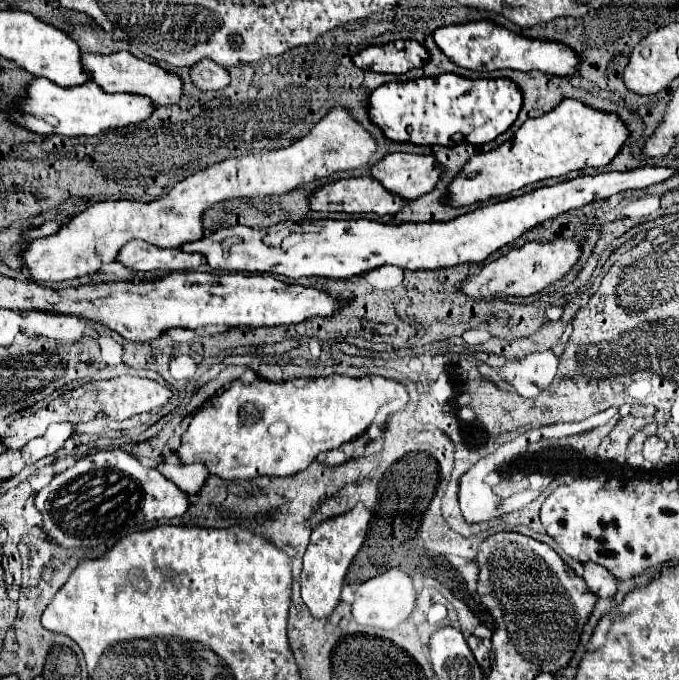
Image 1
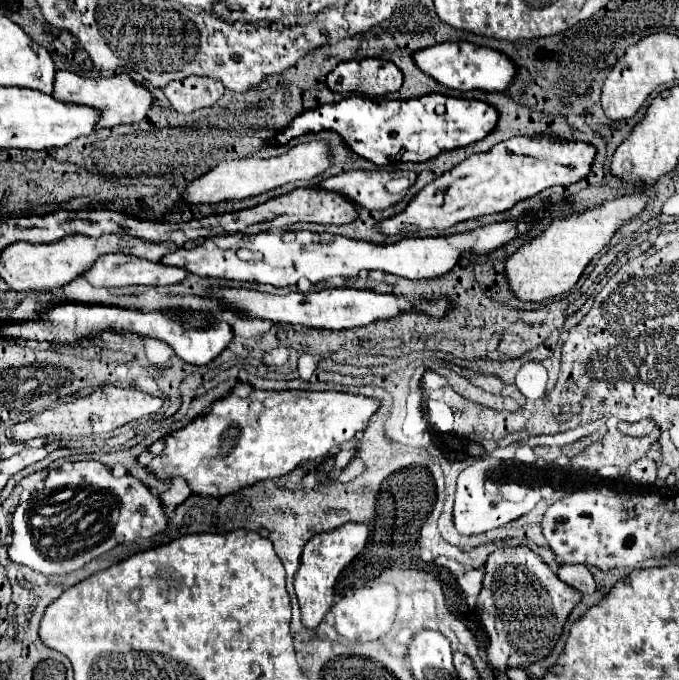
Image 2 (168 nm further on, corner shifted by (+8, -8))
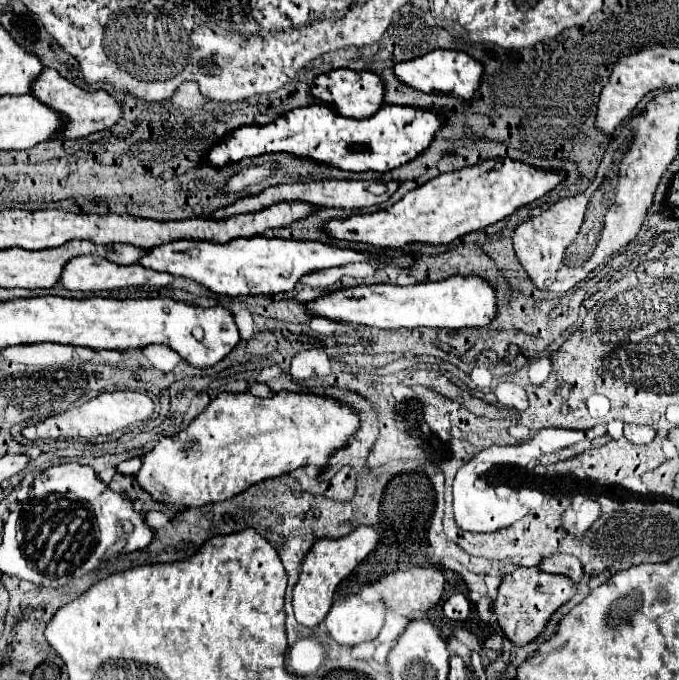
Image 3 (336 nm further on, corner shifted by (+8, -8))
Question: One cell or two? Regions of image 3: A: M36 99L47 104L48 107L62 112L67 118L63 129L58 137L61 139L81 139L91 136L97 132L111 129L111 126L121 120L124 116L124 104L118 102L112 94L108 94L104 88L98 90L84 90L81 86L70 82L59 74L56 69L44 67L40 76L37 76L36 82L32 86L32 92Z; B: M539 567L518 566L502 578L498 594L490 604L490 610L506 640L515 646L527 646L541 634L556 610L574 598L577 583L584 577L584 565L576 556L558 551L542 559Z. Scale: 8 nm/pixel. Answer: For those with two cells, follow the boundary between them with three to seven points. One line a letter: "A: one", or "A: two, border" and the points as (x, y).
A: one
B: two, border (538, 569), (549, 573), (566, 575), (576, 583)

